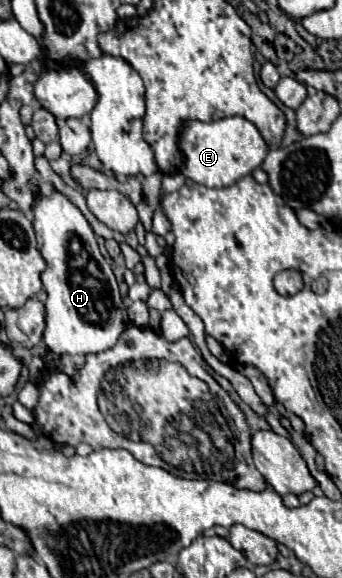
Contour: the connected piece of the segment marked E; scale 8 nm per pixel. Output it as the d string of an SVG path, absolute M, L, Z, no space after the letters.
M222 118L214 122L186 122L180 134L180 150L184 154L182 174L198 184L208 188L230 186L232 182L248 176L254 168L260 166L264 154L268 152L268 144L246 118Z

